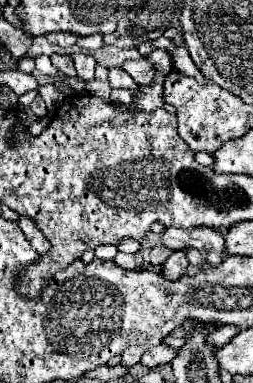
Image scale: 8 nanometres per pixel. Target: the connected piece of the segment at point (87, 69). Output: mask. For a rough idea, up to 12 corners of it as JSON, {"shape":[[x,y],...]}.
{"shape":[[72,54],[78,78],[94,80],[96,60]]}

